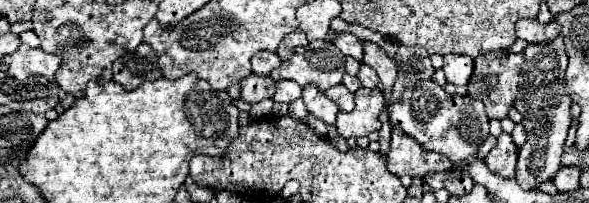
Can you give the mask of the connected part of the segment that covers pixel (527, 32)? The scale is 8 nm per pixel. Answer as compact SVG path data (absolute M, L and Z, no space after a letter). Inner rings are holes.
M521 19L515 25L517 37L525 39L529 45L535 43L549 43L551 39L555 39L559 35L559 25L555 25L553 21L549 25L541 25L539 21L533 19Z

